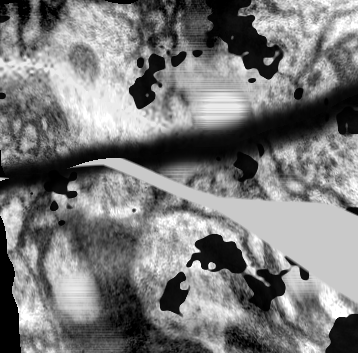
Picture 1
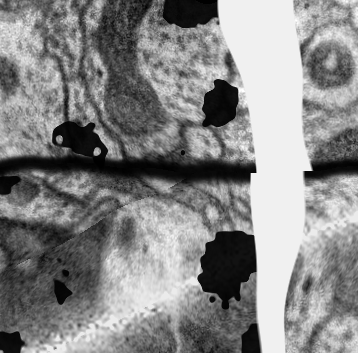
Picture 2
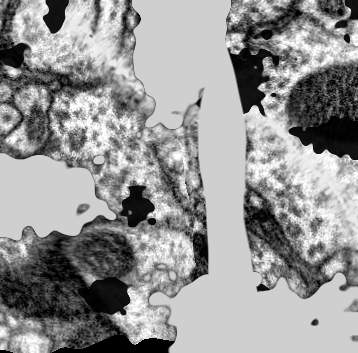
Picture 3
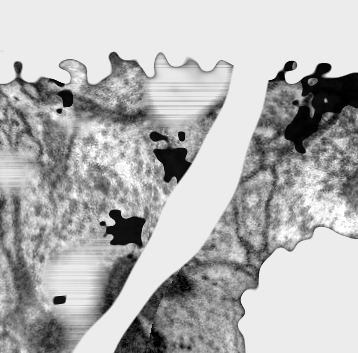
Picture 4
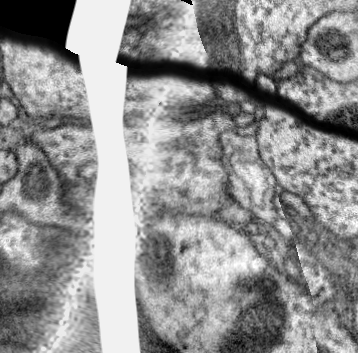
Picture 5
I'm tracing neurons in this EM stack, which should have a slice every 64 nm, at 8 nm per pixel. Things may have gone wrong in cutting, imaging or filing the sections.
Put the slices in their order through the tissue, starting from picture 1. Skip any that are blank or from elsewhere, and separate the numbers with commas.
1, 2, 5, 3, 4

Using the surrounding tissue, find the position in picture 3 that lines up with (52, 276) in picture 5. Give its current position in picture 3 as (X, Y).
(29, 249)

